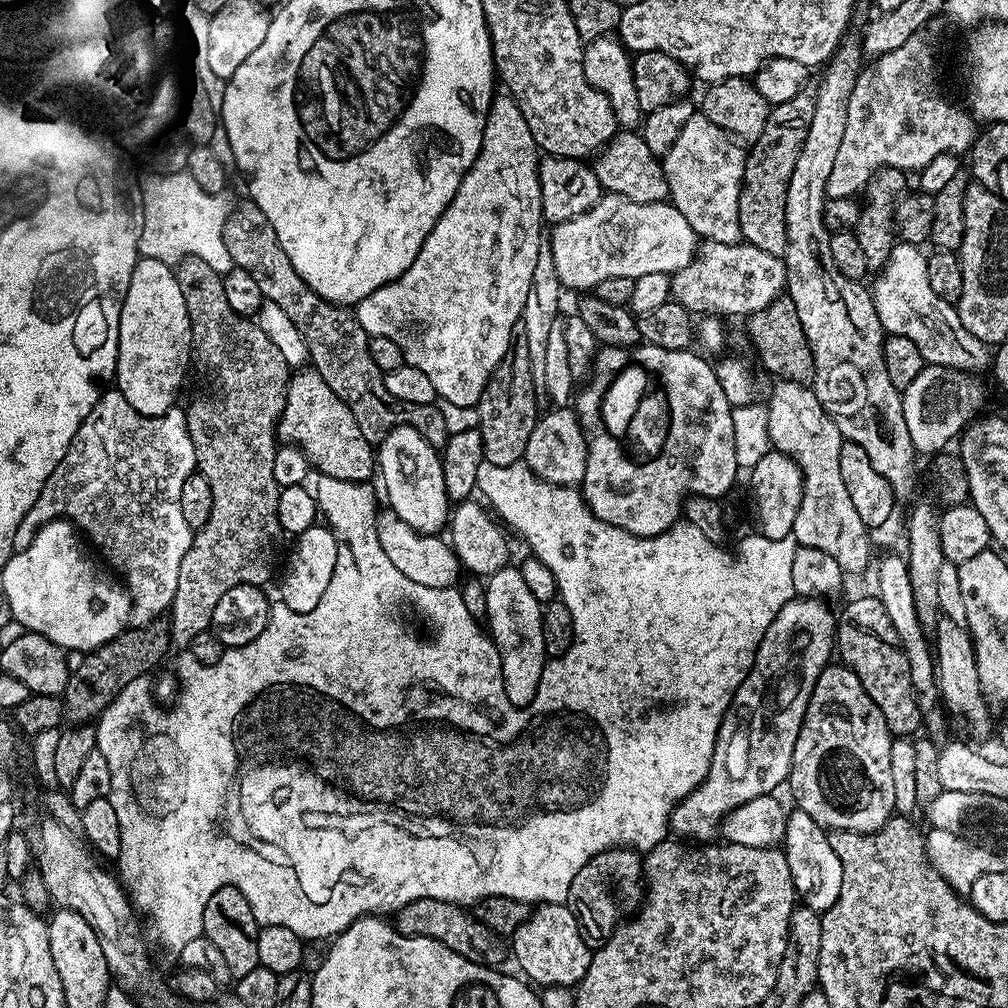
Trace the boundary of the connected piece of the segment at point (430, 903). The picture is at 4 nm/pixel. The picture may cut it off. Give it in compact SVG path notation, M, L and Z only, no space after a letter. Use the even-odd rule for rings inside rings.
M418 898L395 910L394 926L407 936L434 938L434 942L442 942L442 946L450 946L454 954L462 954L462 958L475 964L503 965L500 963L510 956L510 948L505 937L496 936L489 928L482 926L480 919L466 909L467 907L438 898Z

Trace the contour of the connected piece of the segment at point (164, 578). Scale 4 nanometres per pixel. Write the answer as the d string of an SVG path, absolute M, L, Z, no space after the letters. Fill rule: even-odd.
M119 390L111 391L105 391L94 410L90 410L78 434L74 434L62 462L58 462L54 474L46 478L46 486L42 486L38 502L26 510L26 518L22 518L18 530L14 530L14 549L18 552L26 550L42 526L55 520L69 520L99 553L103 563L126 585L132 600L129 625L144 628L171 609L178 590L178 566L182 566L182 558L186 558L186 550L190 550L192 545L194 530L186 526L186 518L182 518L180 499L186 478L196 471L196 455L183 407L173 406L161 416L144 416L126 402Z

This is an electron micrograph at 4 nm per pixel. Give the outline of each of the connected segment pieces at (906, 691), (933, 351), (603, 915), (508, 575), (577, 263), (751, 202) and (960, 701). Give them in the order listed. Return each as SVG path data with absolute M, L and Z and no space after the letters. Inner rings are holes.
M879 597L847 601L844 613L839 613L836 625L835 651L839 659L862 682L866 694L882 710L888 728L897 737L908 738L922 724L916 691L910 682L910 662L900 648L900 639L882 606ZM841 656L841 657L840 657Z
M903 242L893 243L890 258L879 269L876 285L871 285L872 301L885 333L910 338L928 364L953 368L959 372L977 374L989 367L990 348L983 344L966 326L956 313L955 304L948 304L930 287L926 274L928 256L917 245Z
M617 846L599 852L586 862L586 866L582 866L582 870L578 870L578 874L574 874L566 903L575 914L580 932L589 948L595 950L612 937L612 931L622 920L620 900L627 896L632 900L637 899L636 901L642 896L642 856L631 847Z
M512 564L487 577L485 588L486 626L496 648L500 649L500 673L506 698L510 698L512 704L529 704L538 690L542 670L548 661L545 635L542 634L543 605L527 589L519 567Z
M604 194L590 211L578 214L578 218L570 218L566 222L555 225L551 231L550 247L554 270L558 270L558 278L565 289L594 290L598 282L606 282L606 278L637 280L642 278L642 274L658 274L659 272L673 274L688 266L698 255L696 231L670 202L663 204L630 202L630 198L625 196Z
M803 90L789 101L775 105L768 113L762 134L747 149L744 160L744 181L738 198L741 237L754 247L779 257L783 257L786 250L786 186L790 174L794 174L794 162L798 162L802 142L806 142L815 101L811 91Z
M941 615L934 629L934 665L936 669L936 685L940 687L940 699L951 712L957 712L972 727L976 736L984 736L988 732L988 711L990 705L984 699L982 688L978 682L978 664L976 647L972 641L972 633L958 622L950 622L950 618Z

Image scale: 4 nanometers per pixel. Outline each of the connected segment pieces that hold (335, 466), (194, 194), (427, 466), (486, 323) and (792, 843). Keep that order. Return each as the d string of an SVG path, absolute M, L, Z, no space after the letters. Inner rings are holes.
M305 366L291 373L286 394L286 406L276 425L276 435L285 445L304 451L304 457L320 476L339 480L371 481L374 476L374 448L364 437L350 406L326 386L322 374Z
M148 174L139 185L140 205L144 207L144 221L140 235L140 256L158 258L173 266L188 256L198 258L221 274L234 267L224 245L224 227L228 221L230 204L223 195L206 194L198 182L177 178L172 174Z
M401 426L392 429L378 444L378 472L384 475L384 492L388 495L387 507L406 526L410 526L421 534L436 534L440 527L447 525L450 520L450 501L446 494L446 482L442 478L442 462L440 452L432 447L432 443L424 436L418 434L418 430Z
M496 94L492 97L492 105L486 118L486 126L482 134L482 146L478 150L478 158L470 166L470 170L462 178L454 198L446 206L446 210L438 218L434 230L422 242L422 250L418 250L418 258L410 262L410 270L402 274L394 282L374 290L374 294L366 294L362 302L354 305L356 323L362 326L367 336L378 338L390 338L398 350L402 350L404 363L410 366L418 366L430 383L434 386L437 397L454 406L477 407L483 392L487 390L488 381L492 373L503 360L507 352L511 338L511 331L515 323L522 320L524 307L526 306L526 294L530 294L530 281L534 279L534 266L538 266L538 254L542 247L540 241L540 227L545 227L546 221L542 210L542 190L540 189L540 157L541 153L534 142L534 134L530 134L530 126L526 126L526 118L522 118L522 110L516 105L516 99L507 94Z
M799 810L788 812L786 834L782 850L790 866L790 878L796 887L799 903L803 907L823 914L838 902L838 890L842 890L842 862L828 841L828 832L810 814Z

